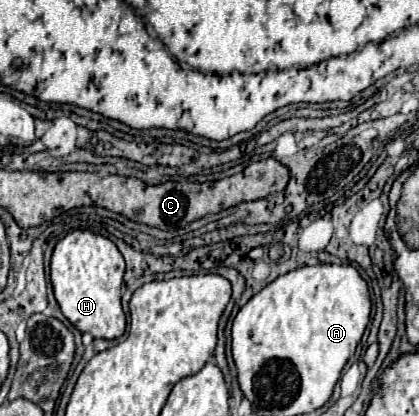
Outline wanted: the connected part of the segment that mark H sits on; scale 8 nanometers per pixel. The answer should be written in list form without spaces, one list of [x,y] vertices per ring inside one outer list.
[[[71,231],[63,237],[51,257],[51,285],[63,315],[81,333],[115,339],[125,333],[125,313],[121,309],[125,259],[115,243],[93,231]]]

